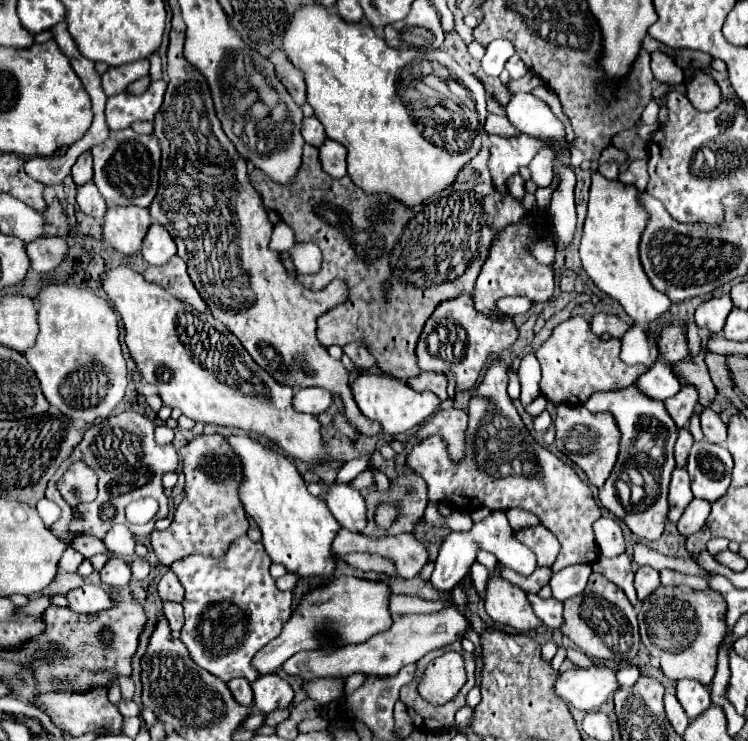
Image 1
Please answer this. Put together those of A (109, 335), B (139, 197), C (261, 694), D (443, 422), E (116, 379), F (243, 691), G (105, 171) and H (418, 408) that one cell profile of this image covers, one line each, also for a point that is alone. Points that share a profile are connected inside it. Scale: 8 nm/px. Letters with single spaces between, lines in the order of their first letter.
A E
B G
C
D
F
H

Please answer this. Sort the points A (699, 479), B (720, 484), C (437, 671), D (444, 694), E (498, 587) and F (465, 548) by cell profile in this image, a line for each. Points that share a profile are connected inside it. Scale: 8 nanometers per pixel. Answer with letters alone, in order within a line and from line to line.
A B
C D
E
F

